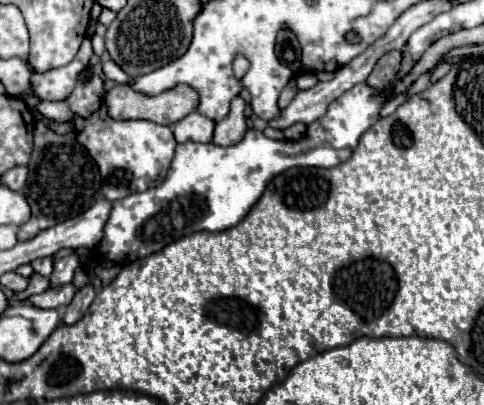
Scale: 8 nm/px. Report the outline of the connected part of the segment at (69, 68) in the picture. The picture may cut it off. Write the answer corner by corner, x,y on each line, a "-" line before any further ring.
86,38
76,58
70,64
48,72
32,72
31,84
35,93
43,100
64,100
74,90
74,80
78,72
88,66
90,56
92,56
92,46
90,46
90,38

